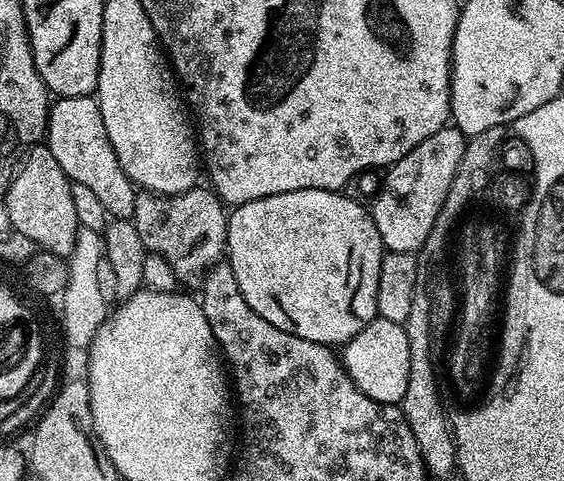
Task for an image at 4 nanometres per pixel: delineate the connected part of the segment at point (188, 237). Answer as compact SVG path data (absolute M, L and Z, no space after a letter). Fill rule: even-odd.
M195 187L186 193L155 195L145 191L136 196L132 218L148 251L162 256L179 282L201 282L206 272L223 260L226 251L228 209L221 197L209 188Z

